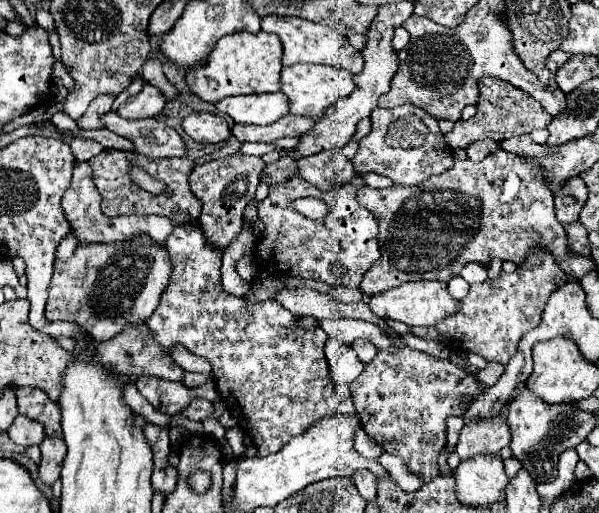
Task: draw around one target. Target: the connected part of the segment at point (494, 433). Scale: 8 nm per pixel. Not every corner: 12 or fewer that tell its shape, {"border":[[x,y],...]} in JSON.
{"border":[[499,416],[463,426],[461,460],[499,454],[509,428]]}

